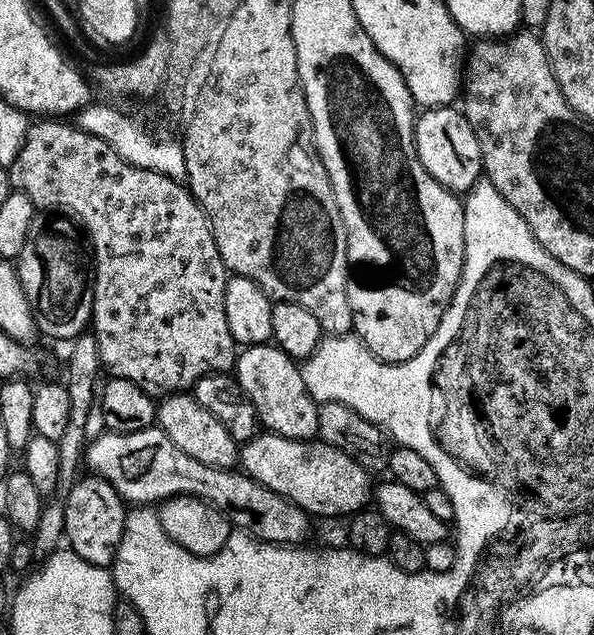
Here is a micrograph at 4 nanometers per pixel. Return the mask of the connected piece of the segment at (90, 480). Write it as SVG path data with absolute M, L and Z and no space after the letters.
M86 476L77 479L64 500L64 538L67 541L95 541L95 555L90 558L91 563L110 568L115 562L121 535L124 534L127 505L113 485L103 477Z

